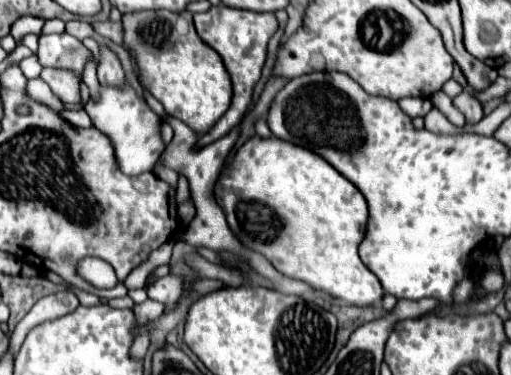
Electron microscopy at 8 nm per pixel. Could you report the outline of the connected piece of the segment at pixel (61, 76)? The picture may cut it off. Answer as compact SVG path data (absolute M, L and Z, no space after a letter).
M45 67L39 75L57 97L61 97L61 101L69 107L77 107L81 105L81 93L79 93L79 75L71 75L71 71L65 69L53 69L53 67Z

